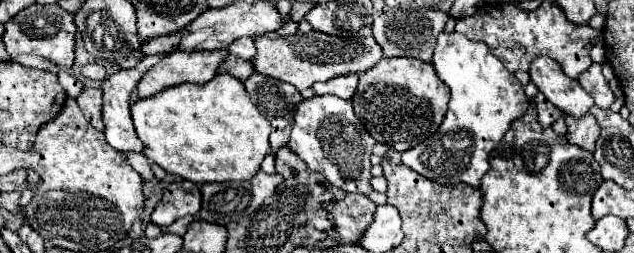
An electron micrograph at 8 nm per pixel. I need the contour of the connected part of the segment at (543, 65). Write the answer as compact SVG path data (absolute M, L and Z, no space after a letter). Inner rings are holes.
M534 59L530 67L530 77L546 95L546 99L556 105L564 115L580 119L594 105L592 97L580 87L578 79L570 79L560 63L554 59Z

